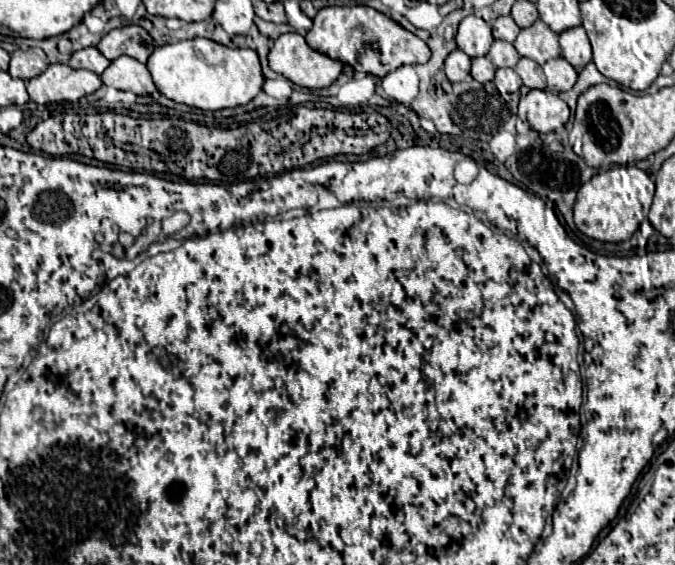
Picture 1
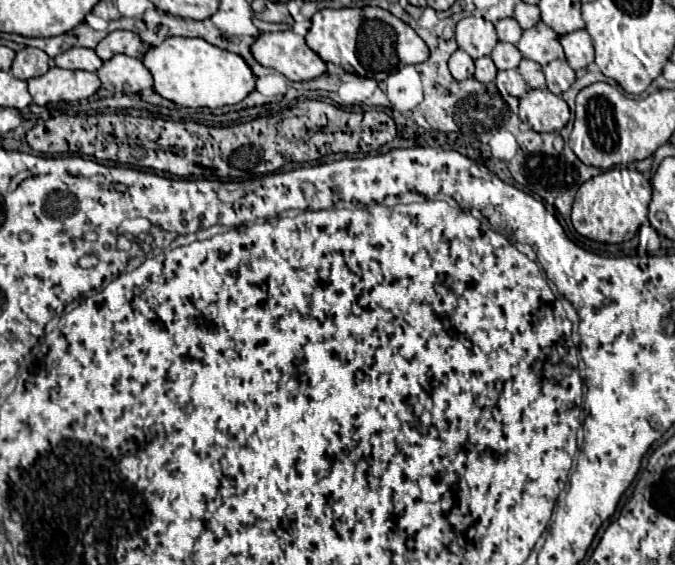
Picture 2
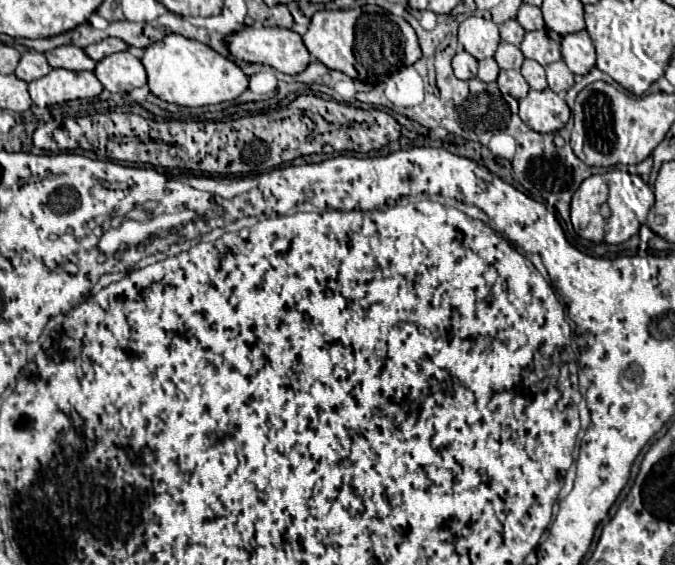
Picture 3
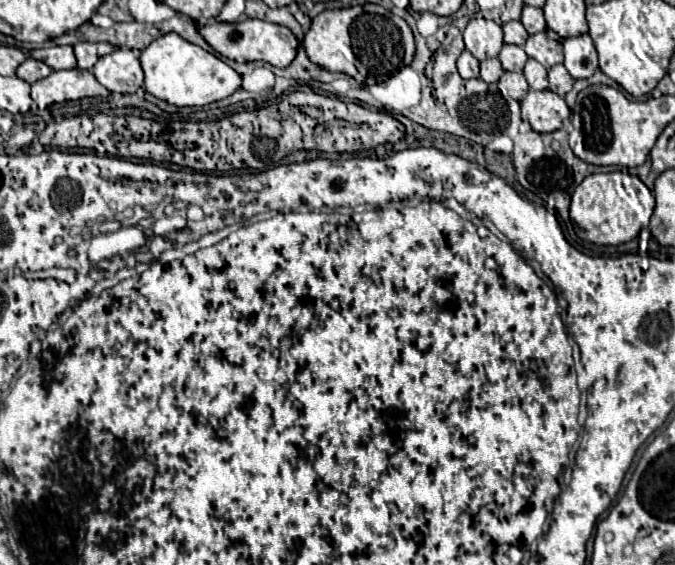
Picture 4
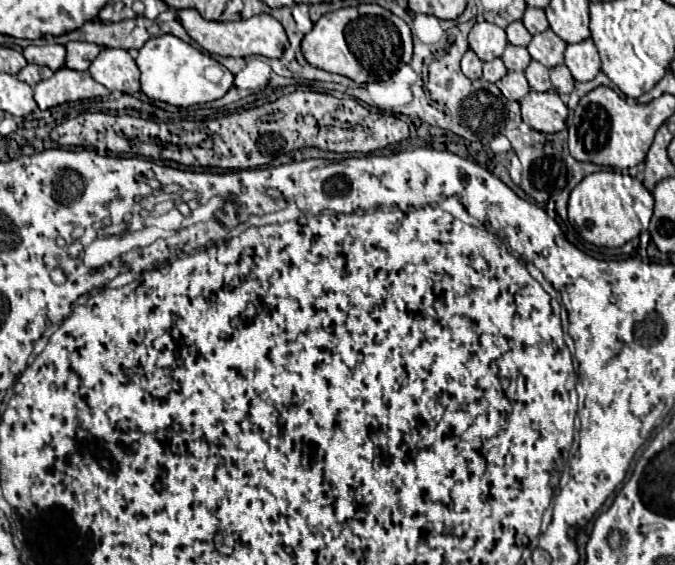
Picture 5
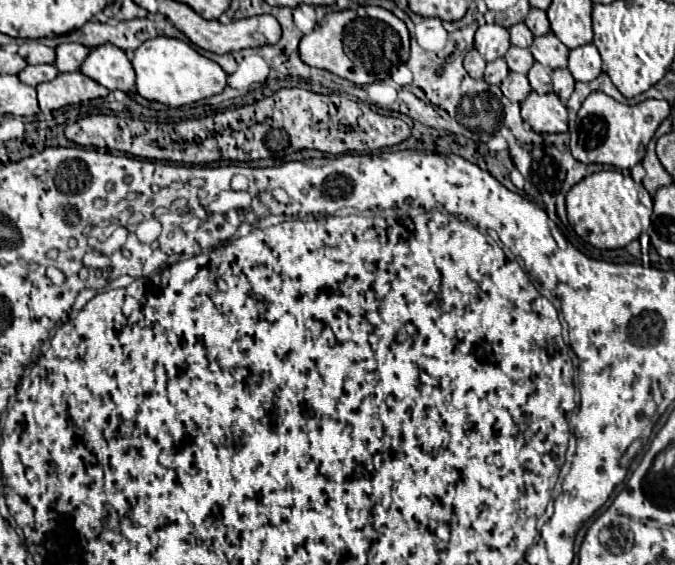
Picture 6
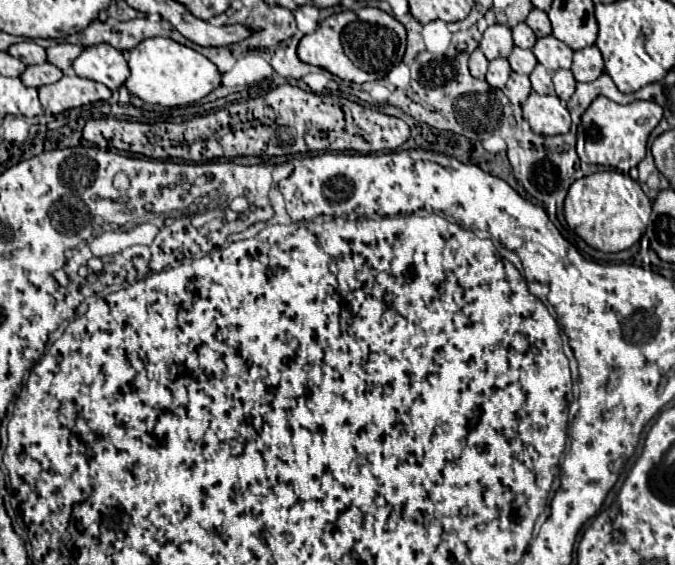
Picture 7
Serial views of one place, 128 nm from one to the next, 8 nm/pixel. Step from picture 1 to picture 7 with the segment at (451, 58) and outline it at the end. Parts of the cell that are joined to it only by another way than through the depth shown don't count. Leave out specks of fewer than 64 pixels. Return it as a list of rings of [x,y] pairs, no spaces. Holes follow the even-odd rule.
[[[474,50],[472,56],[470,56],[470,74],[472,74],[474,78],[484,78],[486,70],[488,70],[488,60],[486,60],[486,56],[484,56],[480,50]]]

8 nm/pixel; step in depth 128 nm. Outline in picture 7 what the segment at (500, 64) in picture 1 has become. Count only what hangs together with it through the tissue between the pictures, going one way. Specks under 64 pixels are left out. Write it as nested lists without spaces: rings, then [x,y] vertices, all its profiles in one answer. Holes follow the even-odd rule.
[[[518,46],[512,48],[512,54],[508,56],[508,62],[510,62],[512,70],[518,72],[518,74],[530,74],[534,70],[534,66],[538,64],[532,50],[522,50]]]

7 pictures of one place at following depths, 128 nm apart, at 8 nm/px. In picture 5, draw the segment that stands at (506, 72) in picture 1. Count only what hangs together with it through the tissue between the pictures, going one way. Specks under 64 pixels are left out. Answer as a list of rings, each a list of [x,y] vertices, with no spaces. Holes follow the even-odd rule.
[[[508,72],[500,80],[500,88],[512,100],[522,100],[530,92],[530,86],[528,86],[528,82],[526,82],[526,78],[524,78],[522,72]]]

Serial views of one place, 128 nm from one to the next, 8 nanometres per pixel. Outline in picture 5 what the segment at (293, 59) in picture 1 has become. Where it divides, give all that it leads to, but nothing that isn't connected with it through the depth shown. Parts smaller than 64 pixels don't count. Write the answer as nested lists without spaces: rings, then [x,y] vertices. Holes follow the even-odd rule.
[[[184,8],[184,10],[176,10],[176,16],[180,18],[180,24],[190,34],[190,38],[216,56],[240,58],[240,56],[260,54],[266,58],[280,58],[284,48],[288,48],[288,38],[282,24],[270,14],[258,14],[252,16],[250,20],[238,20],[238,22],[208,22],[196,10]]]

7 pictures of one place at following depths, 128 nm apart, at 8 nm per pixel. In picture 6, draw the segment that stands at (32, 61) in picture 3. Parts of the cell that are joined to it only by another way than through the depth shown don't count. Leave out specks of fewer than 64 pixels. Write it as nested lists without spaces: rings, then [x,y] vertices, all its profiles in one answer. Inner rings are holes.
[[[40,64],[40,66],[26,66],[18,78],[28,86],[38,86],[42,82],[54,80],[58,76],[58,68],[54,64]]]

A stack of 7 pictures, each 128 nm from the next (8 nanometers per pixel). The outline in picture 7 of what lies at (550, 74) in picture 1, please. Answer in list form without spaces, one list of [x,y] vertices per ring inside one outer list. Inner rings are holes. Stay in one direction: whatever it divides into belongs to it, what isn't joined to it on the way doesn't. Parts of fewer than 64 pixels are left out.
[[[558,70],[554,72],[554,86],[556,86],[556,94],[562,102],[570,100],[570,96],[574,94],[574,88],[576,88],[576,80],[572,76],[570,70]]]

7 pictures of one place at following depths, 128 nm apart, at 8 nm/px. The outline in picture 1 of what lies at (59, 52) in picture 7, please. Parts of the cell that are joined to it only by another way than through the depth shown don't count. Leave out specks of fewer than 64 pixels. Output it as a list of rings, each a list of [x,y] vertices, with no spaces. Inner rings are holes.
[[[130,24],[130,26],[122,26],[122,28],[116,28],[116,30],[110,30],[108,34],[104,34],[96,48],[108,60],[114,60],[114,58],[126,54],[144,64],[154,50],[154,40],[144,28]]]

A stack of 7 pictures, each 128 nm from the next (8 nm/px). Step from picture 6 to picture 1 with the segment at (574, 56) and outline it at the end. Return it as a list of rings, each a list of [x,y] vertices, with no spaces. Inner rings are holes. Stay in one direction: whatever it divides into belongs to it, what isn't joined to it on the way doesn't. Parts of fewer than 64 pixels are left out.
[[[582,26],[570,28],[560,34],[560,46],[562,46],[562,56],[576,68],[582,70],[590,60],[592,60],[592,48],[590,40],[586,36],[586,30]]]

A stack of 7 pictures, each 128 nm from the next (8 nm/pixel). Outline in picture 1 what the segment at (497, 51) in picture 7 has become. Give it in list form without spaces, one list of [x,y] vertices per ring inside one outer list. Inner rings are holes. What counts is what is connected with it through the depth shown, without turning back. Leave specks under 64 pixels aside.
[[[466,16],[460,22],[458,34],[456,34],[456,44],[470,58],[486,56],[490,46],[492,46],[492,42],[494,42],[492,28],[480,16]]]

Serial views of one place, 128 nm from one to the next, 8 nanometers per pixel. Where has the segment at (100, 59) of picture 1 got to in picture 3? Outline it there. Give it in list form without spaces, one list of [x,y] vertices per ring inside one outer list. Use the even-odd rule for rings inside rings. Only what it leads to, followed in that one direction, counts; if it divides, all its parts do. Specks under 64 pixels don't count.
[[[58,46],[54,50],[44,52],[48,64],[52,68],[66,68],[66,70],[94,70],[96,62],[90,60],[82,48],[76,46]]]

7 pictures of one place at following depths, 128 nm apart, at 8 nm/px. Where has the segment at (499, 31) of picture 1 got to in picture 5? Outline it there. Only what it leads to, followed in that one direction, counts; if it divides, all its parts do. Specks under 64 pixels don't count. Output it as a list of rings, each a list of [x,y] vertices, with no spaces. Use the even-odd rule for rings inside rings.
[[[512,22],[506,28],[506,34],[508,34],[508,42],[514,46],[528,46],[532,40],[532,34],[524,28],[522,22]]]

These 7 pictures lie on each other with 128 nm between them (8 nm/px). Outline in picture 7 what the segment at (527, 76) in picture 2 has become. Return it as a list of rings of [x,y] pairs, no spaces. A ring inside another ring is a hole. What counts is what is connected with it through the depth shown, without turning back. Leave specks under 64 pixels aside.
[[[536,64],[534,72],[530,74],[530,82],[532,88],[538,94],[552,94],[554,92],[554,84],[552,84],[552,72],[548,68],[544,68],[542,64]]]

